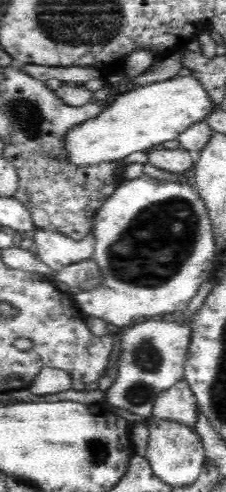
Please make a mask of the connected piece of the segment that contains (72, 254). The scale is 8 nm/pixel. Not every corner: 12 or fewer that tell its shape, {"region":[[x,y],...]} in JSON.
{"region":[[34,228],[36,255],[56,271],[90,261],[93,230],[82,241]]}

